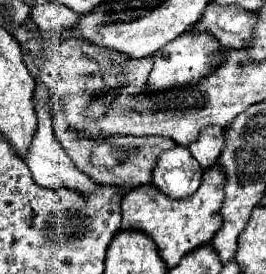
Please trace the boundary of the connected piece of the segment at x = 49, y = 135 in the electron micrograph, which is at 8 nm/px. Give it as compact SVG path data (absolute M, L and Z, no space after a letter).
M38 85L36 87L36 93L34 93L34 111L36 111L36 117L38 117L38 127L36 127L34 139L30 143L30 149L24 155L24 163L28 165L28 169L32 173L32 179L38 185L42 185L42 187L68 187L68 189L78 189L82 193L94 191L96 189L96 183L88 175L84 175L82 171L78 171L74 167L74 163L70 161L70 157L66 155L66 151L54 139L54 133L52 133L52 117L48 113L46 101L48 101L48 91L42 85Z

